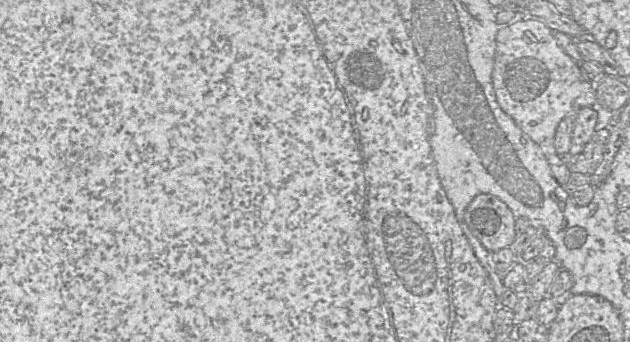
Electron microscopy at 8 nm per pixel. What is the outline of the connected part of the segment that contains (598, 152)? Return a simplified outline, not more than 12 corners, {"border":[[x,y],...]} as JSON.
{"border":[[597,129],[570,172],[592,175],[603,159],[609,129]]}

